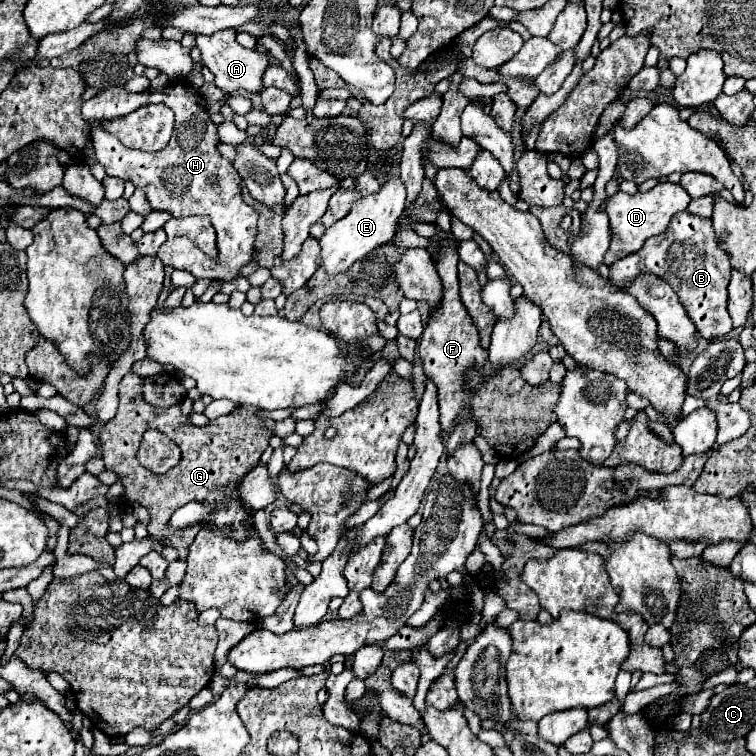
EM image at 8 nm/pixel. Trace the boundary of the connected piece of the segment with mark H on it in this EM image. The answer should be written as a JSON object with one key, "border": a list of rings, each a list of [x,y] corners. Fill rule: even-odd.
{"border":[[[181,82],[171,84],[157,92],[129,94],[123,88],[107,88],[99,96],[83,104],[83,116],[93,124],[93,150],[97,162],[105,168],[107,176],[121,180],[131,180],[135,188],[141,188],[153,206],[153,210],[171,212],[173,216],[209,216],[217,230],[217,260],[211,260],[191,240],[185,237],[168,238],[159,248],[157,256],[163,264],[175,270],[191,272],[195,278],[209,280],[233,280],[241,266],[253,258],[253,242],[257,234],[257,212],[243,202],[239,176],[231,162],[217,152],[217,126],[203,110],[199,90],[185,86]],[[145,104],[165,104],[175,112],[175,132],[167,148],[159,152],[131,150],[121,146],[121,142],[99,130],[101,120],[119,118],[133,112]]]}

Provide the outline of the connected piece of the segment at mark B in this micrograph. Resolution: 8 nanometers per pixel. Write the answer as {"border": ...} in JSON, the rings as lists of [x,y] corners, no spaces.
{"border":[[[677,212],[667,232],[645,242],[641,252],[614,262],[610,267],[610,282],[626,290],[640,273],[649,273],[667,280],[677,292],[685,312],[705,340],[719,340],[731,332],[731,316],[727,312],[727,284],[731,278],[729,256],[717,246],[713,224],[709,218]]]}

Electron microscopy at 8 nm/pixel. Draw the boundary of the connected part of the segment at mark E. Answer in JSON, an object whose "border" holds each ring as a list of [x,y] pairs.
{"border":[[[389,178],[387,184],[381,186],[381,190],[373,196],[365,196],[353,204],[349,214],[341,220],[337,220],[333,226],[325,230],[325,234],[319,238],[319,266],[327,274],[341,274],[347,272],[359,258],[367,256],[371,250],[387,244],[395,232],[397,232],[397,220],[405,210],[405,188],[399,182],[399,178]]]}

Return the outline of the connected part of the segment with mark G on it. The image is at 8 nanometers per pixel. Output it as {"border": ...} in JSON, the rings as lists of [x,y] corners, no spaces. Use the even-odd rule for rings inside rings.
{"border":[[[133,372],[123,376],[119,382],[119,410],[111,422],[101,426],[97,440],[101,446],[101,456],[105,462],[105,468],[115,472],[119,482],[123,484],[123,502],[129,500],[135,504],[141,504],[149,510],[151,520],[149,522],[149,536],[163,542],[163,546],[171,546],[179,552],[179,560],[187,558],[189,544],[193,542],[193,536],[207,526],[217,526],[219,530],[225,530],[227,536],[241,542],[247,536],[247,526],[253,524],[253,512],[245,506],[241,506],[233,494],[233,490],[239,486],[243,476],[251,472],[257,464],[265,448],[269,446],[271,432],[265,432],[261,428],[259,416],[253,412],[255,408],[235,408],[231,414],[225,414],[217,420],[211,420],[211,424],[199,428],[189,422],[187,416],[183,416],[181,406],[173,408],[153,408],[145,404],[141,398],[141,378]],[[145,430],[159,430],[167,432],[167,436],[181,448],[181,460],[175,468],[163,476],[157,476],[137,462],[136,453],[139,449]],[[189,502],[203,502],[203,504],[217,504],[217,512],[213,518],[209,518],[203,524],[197,524],[187,530],[171,530],[167,526],[167,520],[171,514],[189,504]]]}

